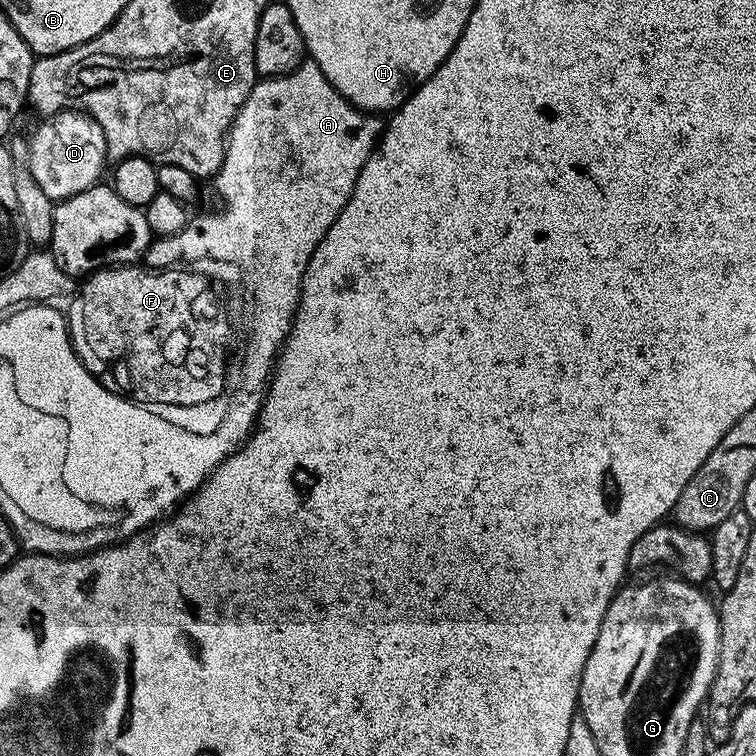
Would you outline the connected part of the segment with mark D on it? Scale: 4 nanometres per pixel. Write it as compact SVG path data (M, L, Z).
M83 110L58 112L43 122L45 124L30 136L28 146L28 165L30 174L34 174L34 182L38 182L54 202L69 200L74 194L82 194L82 190L95 188L103 177L100 175L108 156L102 126Z

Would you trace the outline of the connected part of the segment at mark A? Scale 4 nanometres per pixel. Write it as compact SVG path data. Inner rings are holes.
M305 62L299 64L293 72L287 72L285 76L269 76L267 78L257 79L256 84L250 90L246 102L236 112L236 117L232 123L232 128L228 131L228 143L224 146L224 161L222 166L216 172L214 183L216 183L216 192L220 195L220 200L224 203L224 208L217 212L204 212L201 216L193 215L188 224L178 234L173 236L161 236L153 239L148 249L144 252L143 263L152 270L163 270L165 268L175 268L184 266L187 260L217 260L220 264L229 264L232 268L237 268L238 278L242 282L248 283L248 288L256 295L256 304L292 304L298 307L300 304L300 287L302 278L306 274L306 266L318 250L318 242L326 238L326 230L334 226L334 218L346 206L354 186L358 182L358 174L362 174L362 166L370 158L370 154L376 149L376 142L382 135L382 120L376 114L369 114L360 111L354 107L342 94L334 90L334 86L322 74L322 70L317 64Z

